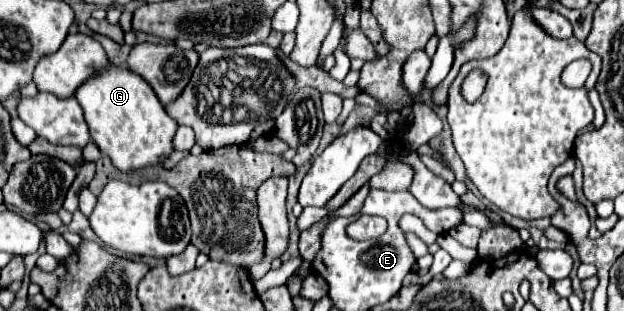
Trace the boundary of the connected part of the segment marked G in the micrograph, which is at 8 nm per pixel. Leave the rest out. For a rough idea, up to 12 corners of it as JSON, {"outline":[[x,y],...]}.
{"outline":[[109,65],[75,91],[117,169],[159,165],[177,123],[137,73]]}

